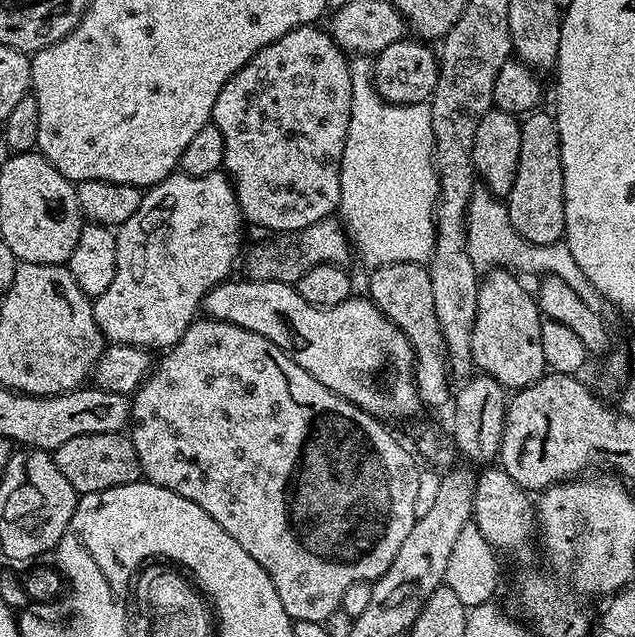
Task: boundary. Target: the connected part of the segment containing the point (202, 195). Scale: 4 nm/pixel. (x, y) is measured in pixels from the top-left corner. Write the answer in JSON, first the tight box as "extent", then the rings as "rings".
{"extent":[93,171,243,350],"rings":[[[221,171],[207,176],[171,174],[153,188],[145,189],[140,210],[116,232],[116,278],[93,301],[94,318],[103,337],[110,344],[131,344],[147,350],[173,348],[199,315],[203,298],[233,273],[230,271],[234,259],[238,251],[239,256],[243,251],[242,224],[242,207],[238,205],[233,183]]]}

